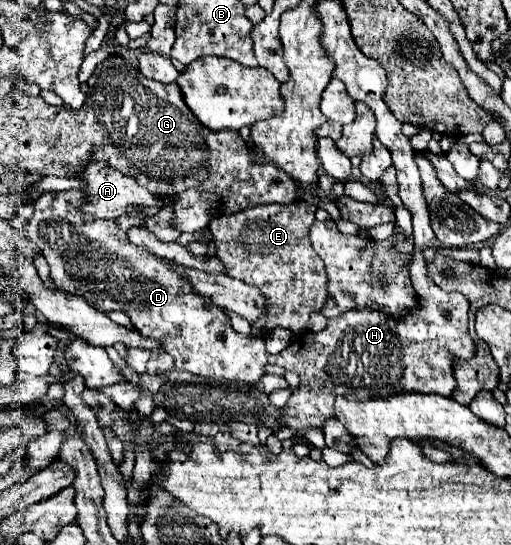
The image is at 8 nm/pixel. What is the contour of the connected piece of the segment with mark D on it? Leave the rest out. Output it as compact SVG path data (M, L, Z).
M79 190L47 192L47 194L43 194L43 196L35 202L35 212L33 212L33 218L31 218L29 222L25 222L25 234L27 234L27 238L31 238L31 240L39 246L39 250L41 250L41 252L43 252L43 256L47 258L47 262L49 262L49 266L51 266L51 278L53 278L53 282L55 282L57 286L63 286L69 294L79 294L79 296L83 296L83 298L85 298L87 302L91 302L93 306L97 304L97 306L99 306L99 310L103 310L103 312L109 312L109 310L123 310L125 314L129 314L129 318L131 318L133 326L135 326L141 334L145 334L145 336L151 336L151 338L159 340L159 342L163 344L163 350L165 350L165 352L169 352L169 354L175 358L175 366L181 370L186 370L197 376L205 378L217 378L217 380L237 380L237 382L243 382L243 384L255 384L255 382L257 382L257 380L265 374L267 354L265 354L265 342L263 342L263 338L253 338L253 336L241 336L241 334L237 334L237 332L231 328L231 322L227 320L225 312L223 312L223 310L219 310L215 304L211 304L211 300L209 300L209 298L203 298L203 296L195 294L195 292L193 292L193 288L189 286L189 282L187 282L183 276L179 276L179 274L171 272L171 270L169 270L169 266L163 262L163 258L157 258L157 256L153 256L151 252L147 252L145 248L139 248L139 246L131 244L131 242L127 240L127 236L125 236L123 232L119 232L119 228L115 226L115 222L113 222L113 220L99 220L99 218L93 218L91 214L79 212L81 202L83 202L83 194L81 194Z

